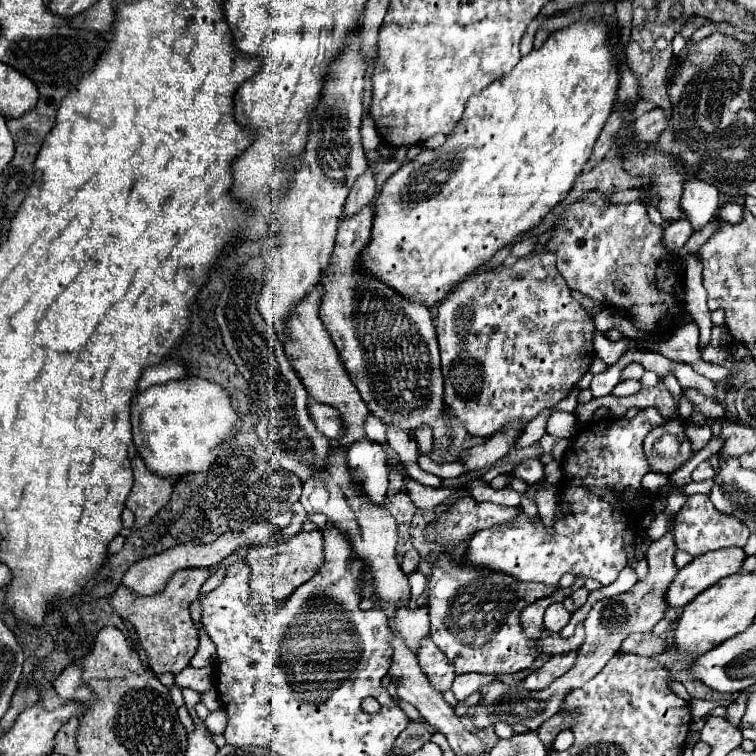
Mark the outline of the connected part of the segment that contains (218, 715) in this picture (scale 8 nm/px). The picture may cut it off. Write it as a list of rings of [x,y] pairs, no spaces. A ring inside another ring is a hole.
[[[219,707],[217,711],[213,711],[213,713],[209,713],[209,717],[205,719],[205,725],[207,725],[207,729],[211,731],[211,733],[223,733],[223,729],[225,729],[225,723],[227,723],[227,717],[225,717],[225,711]]]

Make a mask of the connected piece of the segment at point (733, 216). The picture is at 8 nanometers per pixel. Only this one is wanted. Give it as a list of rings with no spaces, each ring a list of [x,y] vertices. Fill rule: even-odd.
[[[735,201],[723,203],[723,205],[717,209],[715,219],[717,219],[719,223],[731,223],[731,225],[735,225],[735,223],[739,223],[739,221],[743,219],[743,205],[739,205],[739,203],[735,203]]]

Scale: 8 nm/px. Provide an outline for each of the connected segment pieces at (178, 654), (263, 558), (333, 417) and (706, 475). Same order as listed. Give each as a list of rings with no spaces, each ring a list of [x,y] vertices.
[[[191,567],[175,571],[175,575],[167,581],[167,587],[161,593],[141,597],[131,593],[125,585],[121,585],[109,599],[109,605],[115,609],[115,613],[133,625],[137,633],[137,641],[143,647],[149,667],[163,675],[163,673],[181,673],[189,661],[193,659],[197,647],[199,647],[199,629],[195,621],[189,615],[189,605],[199,597],[201,585],[207,581],[211,571],[207,567]]]
[[[313,529],[299,531],[287,541],[269,539],[267,543],[249,547],[247,563],[251,567],[251,605],[257,605],[257,599],[261,603],[269,603],[273,597],[283,599],[291,589],[299,587],[301,581],[311,579],[315,575],[315,569],[323,565],[323,535],[319,529]]]
[[[309,401],[309,413],[311,413],[311,419],[313,419],[317,431],[323,433],[329,441],[335,441],[337,443],[339,433],[341,433],[339,415],[331,407],[321,405],[317,401]]]
[[[708,460],[702,462],[693,471],[693,481],[705,481],[705,479],[713,479],[715,470]]]

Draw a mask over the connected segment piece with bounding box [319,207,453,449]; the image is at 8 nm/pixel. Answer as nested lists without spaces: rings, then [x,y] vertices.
[[[363,207],[353,217],[339,219],[331,261],[319,281],[323,285],[321,321],[371,415],[385,425],[395,425],[409,433],[427,425],[433,431],[433,447],[447,449],[453,435],[443,417],[447,405],[443,399],[445,389],[431,313],[427,307],[399,297],[391,287],[357,269],[359,251],[371,237],[371,223],[371,207]]]

